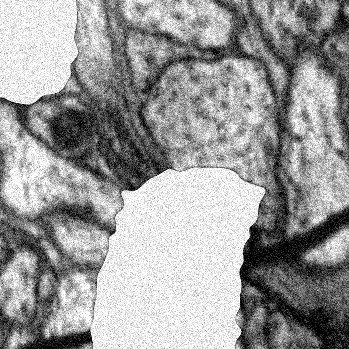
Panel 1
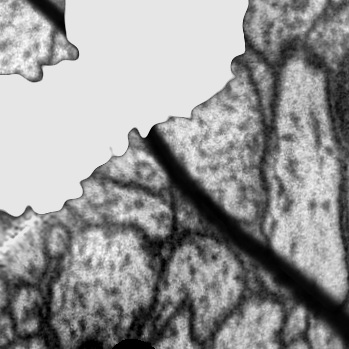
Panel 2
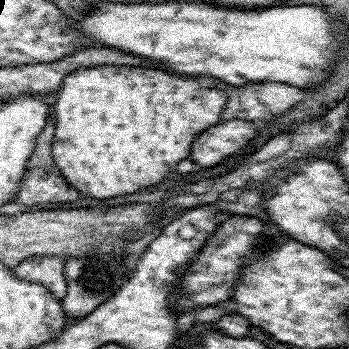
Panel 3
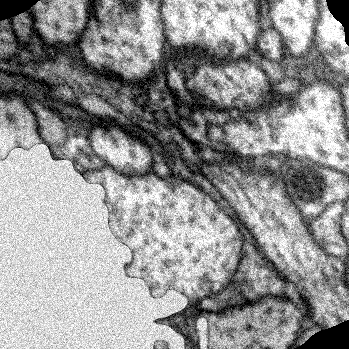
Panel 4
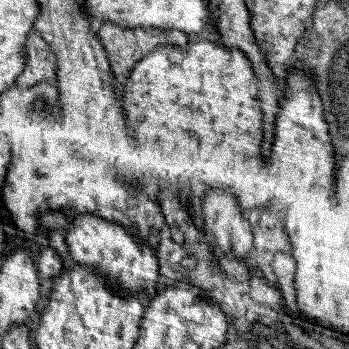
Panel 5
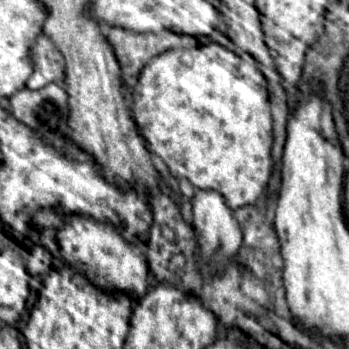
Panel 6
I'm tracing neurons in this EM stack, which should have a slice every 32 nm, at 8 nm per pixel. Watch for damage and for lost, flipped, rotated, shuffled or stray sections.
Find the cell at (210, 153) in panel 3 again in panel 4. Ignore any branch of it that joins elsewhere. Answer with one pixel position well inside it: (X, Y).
(127, 156)

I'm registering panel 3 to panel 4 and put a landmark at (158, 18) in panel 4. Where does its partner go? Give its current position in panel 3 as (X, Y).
(315, 245)

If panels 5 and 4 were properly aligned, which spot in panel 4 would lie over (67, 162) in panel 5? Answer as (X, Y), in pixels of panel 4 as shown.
(290, 144)

